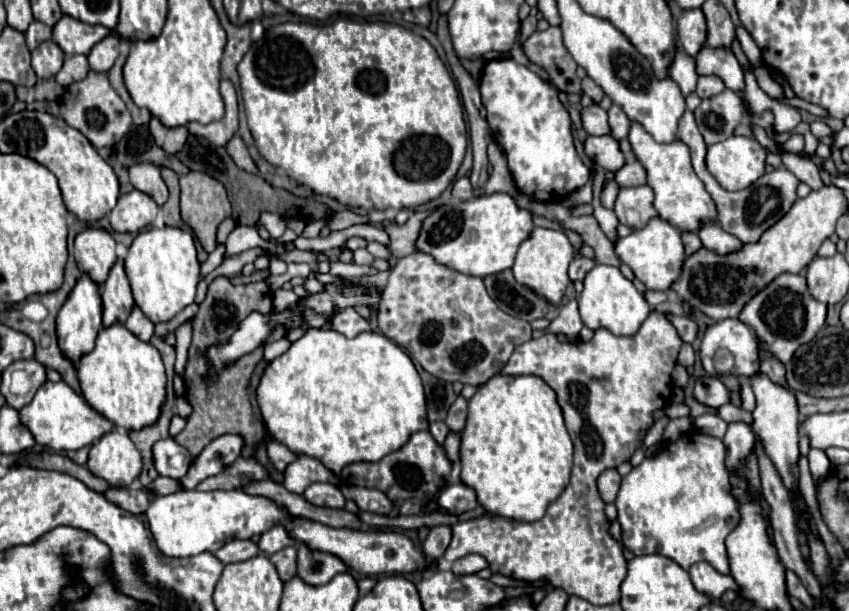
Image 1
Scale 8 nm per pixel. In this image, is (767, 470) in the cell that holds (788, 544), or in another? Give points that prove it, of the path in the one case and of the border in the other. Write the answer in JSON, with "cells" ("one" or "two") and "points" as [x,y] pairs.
{"cells":"one","points":[[789,544],[768,494]]}

